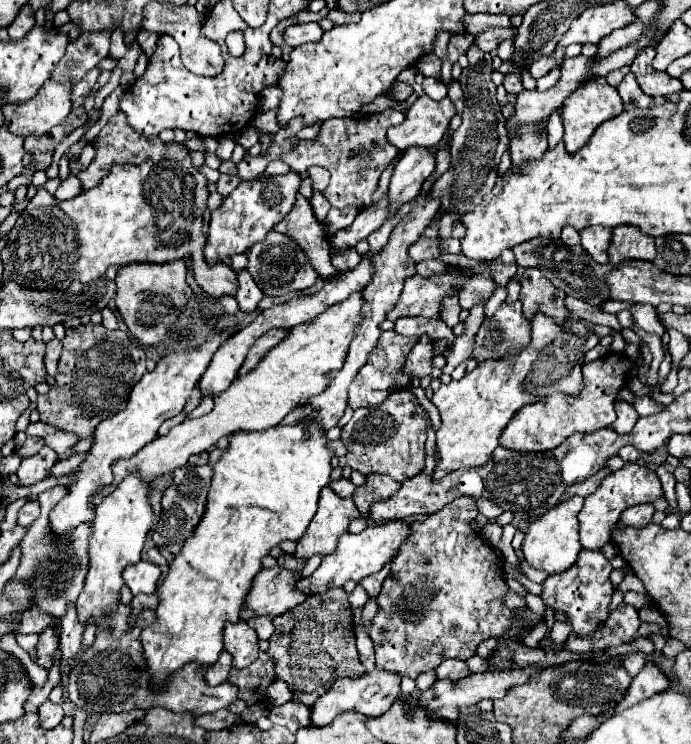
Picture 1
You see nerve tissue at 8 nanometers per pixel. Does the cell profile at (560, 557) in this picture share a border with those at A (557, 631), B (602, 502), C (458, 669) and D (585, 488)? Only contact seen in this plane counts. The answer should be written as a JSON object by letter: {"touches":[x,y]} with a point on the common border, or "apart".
{"A":"apart","B":{"touches":[578,524]},"C":"apart","D":{"touches":[577,495]}}

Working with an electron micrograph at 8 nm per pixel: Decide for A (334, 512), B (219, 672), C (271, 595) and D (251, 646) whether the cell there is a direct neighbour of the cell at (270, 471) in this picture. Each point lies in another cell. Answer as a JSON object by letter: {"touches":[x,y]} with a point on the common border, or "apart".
{"A":{"touches":[315,513]},"B":{"touches":[214,663]},"C":{"touches":[248,594]},"D":{"touches":[222,630]}}

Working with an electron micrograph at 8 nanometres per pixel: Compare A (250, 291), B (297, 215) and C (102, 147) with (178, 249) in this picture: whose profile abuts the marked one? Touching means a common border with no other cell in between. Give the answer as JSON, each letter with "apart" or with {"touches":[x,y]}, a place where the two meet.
{"A":{"touches":[237,285]},"B":"apart","C":{"touches":[135,164]}}

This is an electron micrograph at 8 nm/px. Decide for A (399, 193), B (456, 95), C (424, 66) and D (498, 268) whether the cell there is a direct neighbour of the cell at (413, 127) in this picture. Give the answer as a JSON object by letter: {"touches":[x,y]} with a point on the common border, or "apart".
{"A":{"touches":[415,145]},"B":{"touches":[452,103]},"C":"apart","D":"apart"}

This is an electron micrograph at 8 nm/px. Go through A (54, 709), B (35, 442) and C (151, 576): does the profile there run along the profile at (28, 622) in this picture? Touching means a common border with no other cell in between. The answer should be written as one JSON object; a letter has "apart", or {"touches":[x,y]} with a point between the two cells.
{"A":"apart","B":"apart","C":"apart"}

